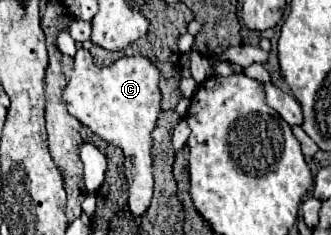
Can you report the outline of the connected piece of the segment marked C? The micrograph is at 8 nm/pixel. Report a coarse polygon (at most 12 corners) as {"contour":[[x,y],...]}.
{"contour":[[79,48],[63,100],[125,154],[129,210],[153,196],[159,70]]}

